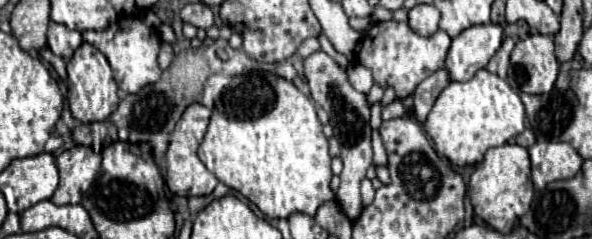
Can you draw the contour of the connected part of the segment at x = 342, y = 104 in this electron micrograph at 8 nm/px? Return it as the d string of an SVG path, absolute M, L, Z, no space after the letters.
M316 51L310 57L304 59L304 77L310 87L310 97L316 105L320 105L330 115L330 125L334 129L336 139L342 145L342 161L344 169L340 173L340 189L336 193L338 205L348 215L350 221L356 221L362 213L360 203L360 181L366 177L366 169L372 165L372 145L370 145L370 105L368 97L360 91L356 91L346 75L346 69L342 69L328 53Z

